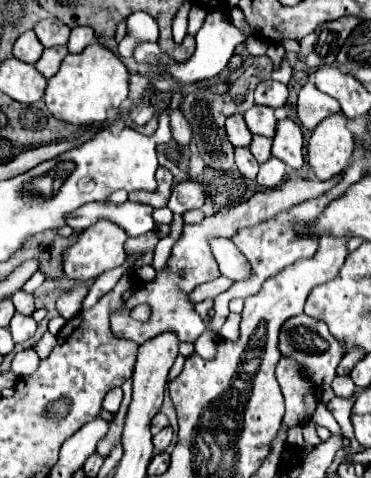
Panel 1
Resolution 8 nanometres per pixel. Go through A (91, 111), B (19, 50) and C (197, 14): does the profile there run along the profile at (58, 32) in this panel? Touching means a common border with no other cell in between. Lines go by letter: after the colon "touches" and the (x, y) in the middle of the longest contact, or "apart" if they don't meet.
A: touches (68, 36)
B: touches (38, 38)
C: apart

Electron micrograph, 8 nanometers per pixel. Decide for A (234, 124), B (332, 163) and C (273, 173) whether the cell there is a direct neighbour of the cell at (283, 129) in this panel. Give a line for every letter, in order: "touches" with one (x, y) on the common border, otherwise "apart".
A: apart
B: touches (304, 151)
C: touches (282, 161)

